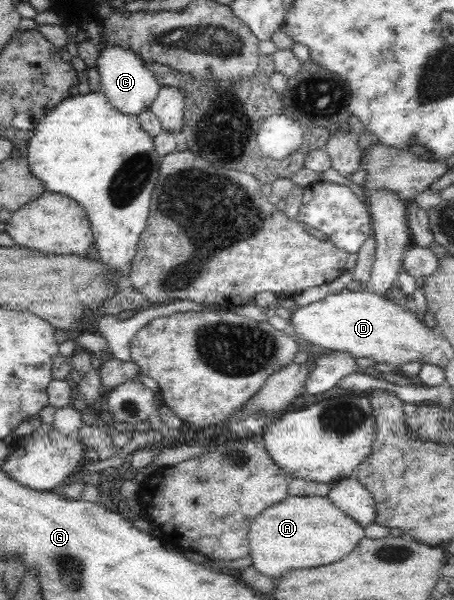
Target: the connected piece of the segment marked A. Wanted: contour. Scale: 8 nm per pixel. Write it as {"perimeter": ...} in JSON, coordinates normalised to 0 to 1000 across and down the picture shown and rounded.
{"perimeter":[[[634,827],[577,852],[546,878],[548,927],[564,952],[612,968],[628,955],[654,948],[698,947],[760,930],[804,895],[802,880],[775,862],[760,858],[722,828]]]}

